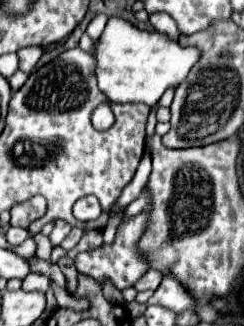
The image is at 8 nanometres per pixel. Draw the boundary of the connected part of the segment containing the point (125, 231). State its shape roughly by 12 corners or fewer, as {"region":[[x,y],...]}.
{"region":[[147,213],[125,219],[113,245],[79,253],[75,267],[117,289],[145,271],[137,241]]}

